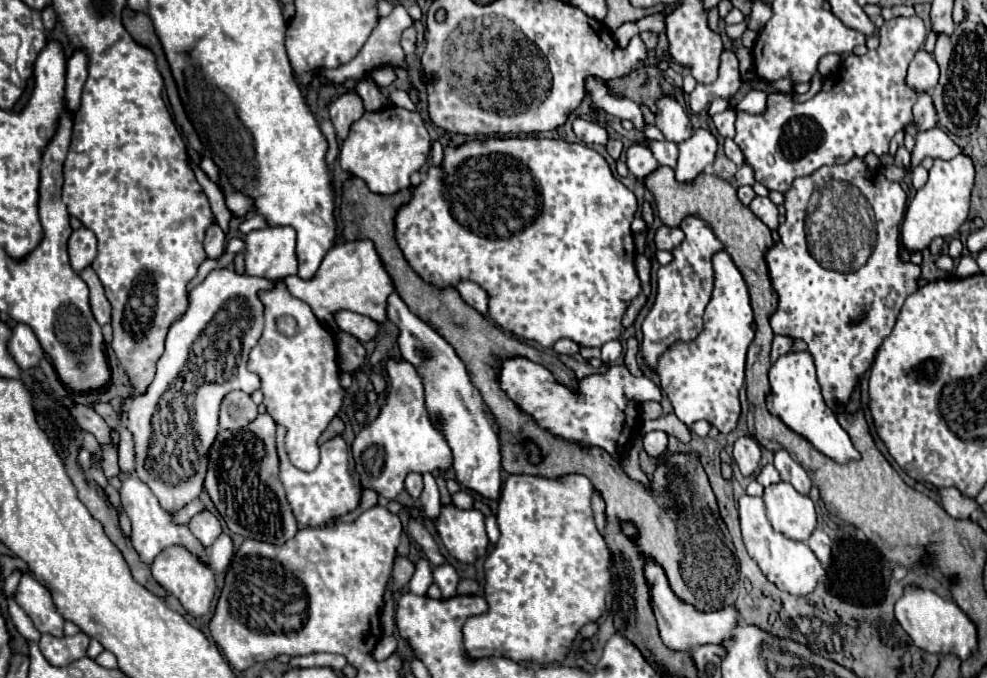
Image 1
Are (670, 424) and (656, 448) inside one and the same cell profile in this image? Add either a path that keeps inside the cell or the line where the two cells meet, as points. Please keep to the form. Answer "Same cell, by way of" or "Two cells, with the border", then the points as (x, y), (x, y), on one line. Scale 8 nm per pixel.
Two cells, with the border (641, 435), (654, 430), (661, 430), (667, 433), (667, 435), (669, 436)

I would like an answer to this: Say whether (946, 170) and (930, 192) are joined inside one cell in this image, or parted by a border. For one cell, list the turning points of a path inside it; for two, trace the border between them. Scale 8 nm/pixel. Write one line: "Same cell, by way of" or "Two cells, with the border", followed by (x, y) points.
Same cell, by way of (949, 177)

